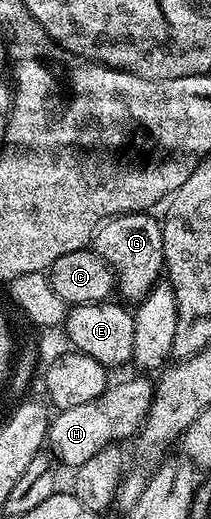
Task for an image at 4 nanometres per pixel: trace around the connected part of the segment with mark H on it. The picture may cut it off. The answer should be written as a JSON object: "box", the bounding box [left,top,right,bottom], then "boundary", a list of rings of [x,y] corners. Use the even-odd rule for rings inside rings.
{"box":[49,379,155,469],"boundary":[[[126,379],[123,383],[114,381],[95,400],[59,410],[50,421],[49,450],[61,466],[63,463],[67,469],[73,469],[84,465],[84,461],[88,461],[92,453],[98,453],[100,449],[121,444],[121,439],[133,440],[148,417],[154,401],[154,389],[155,384],[151,380],[150,383],[146,379]]]}

